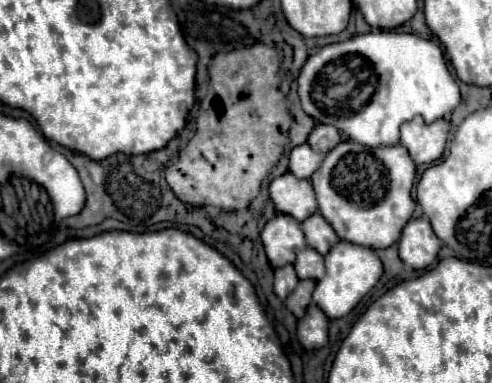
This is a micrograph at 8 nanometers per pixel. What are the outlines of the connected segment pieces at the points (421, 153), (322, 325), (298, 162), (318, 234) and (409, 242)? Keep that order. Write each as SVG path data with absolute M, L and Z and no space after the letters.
M439 118L431 124L409 120L401 126L401 144L417 164L431 164L443 154L449 130L451 126L447 118Z
M311 304L307 308L307 314L297 324L297 338L303 344L303 348L315 350L327 344L327 328L329 318L317 304Z
M299 144L289 154L289 172L299 178L311 178L323 162L323 154L311 150L309 144Z
M315 212L305 222L301 222L301 228L305 232L307 244L311 248L315 248L319 254L327 254L329 248L339 240L335 236L335 230L331 228L331 224L327 224L327 220L323 220L323 216L319 212Z
M411 218L399 238L399 258L403 264L423 270L435 262L441 240L431 230L427 218Z

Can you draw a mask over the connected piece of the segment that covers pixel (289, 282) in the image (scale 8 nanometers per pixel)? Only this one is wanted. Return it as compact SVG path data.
M287 264L283 268L275 268L275 282L273 282L273 288L275 288L275 294L285 300L287 294L295 288L297 284L297 274L295 274L295 268L293 264Z

